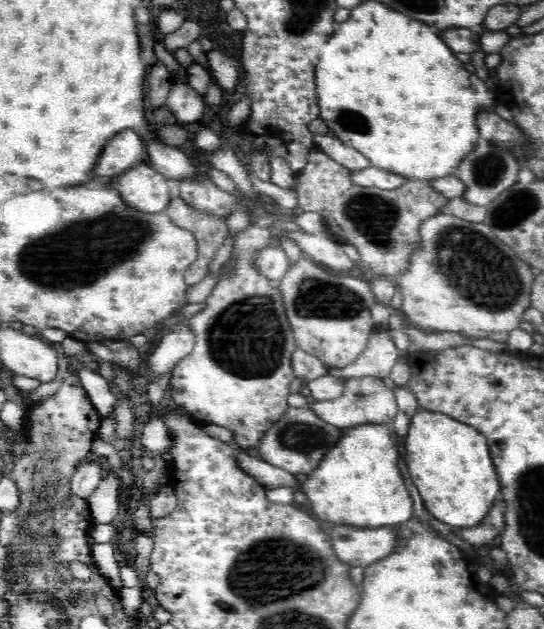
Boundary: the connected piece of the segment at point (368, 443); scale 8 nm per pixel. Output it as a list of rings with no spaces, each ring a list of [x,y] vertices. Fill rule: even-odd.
[[[392,424],[344,427],[338,444],[301,484],[292,473],[256,459],[253,453],[237,450],[236,458],[238,466],[267,489],[287,486],[302,491],[320,520],[332,522],[336,527],[350,527],[351,530],[396,528],[412,518],[414,500],[398,469],[398,442],[393,435]]]

